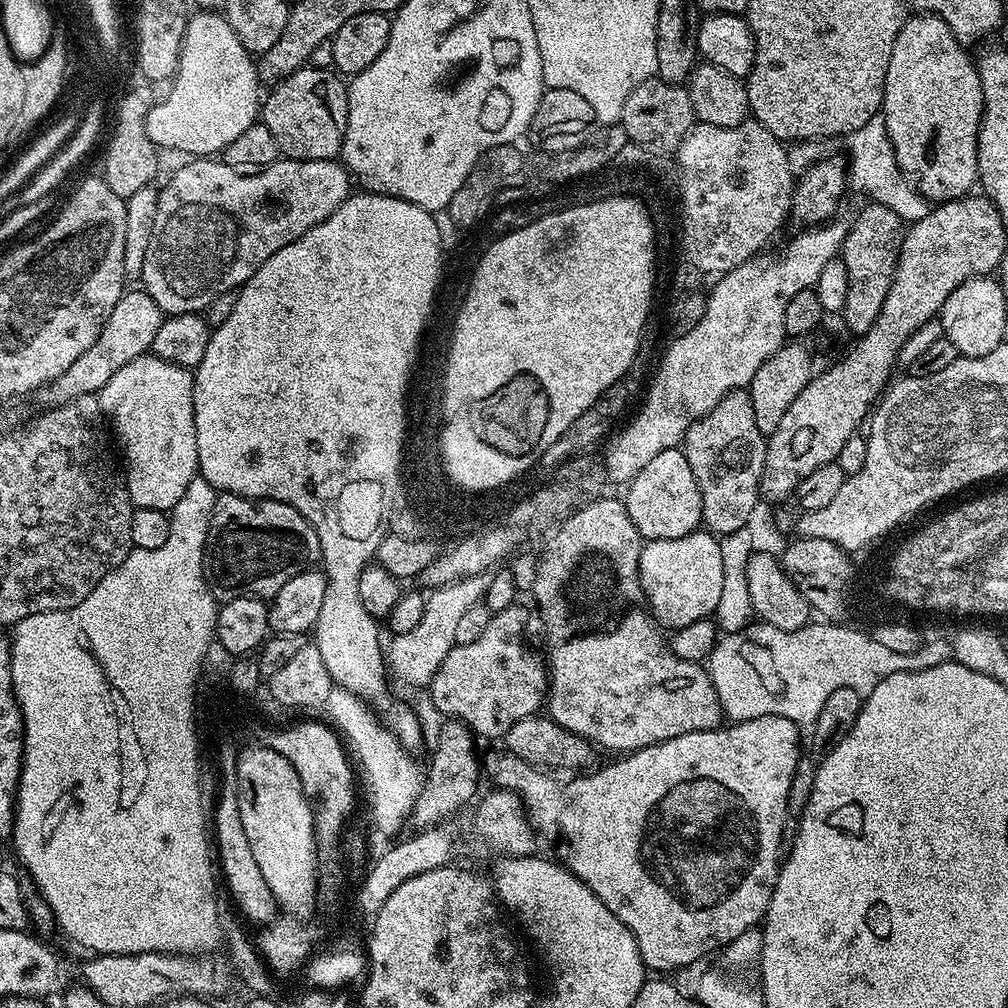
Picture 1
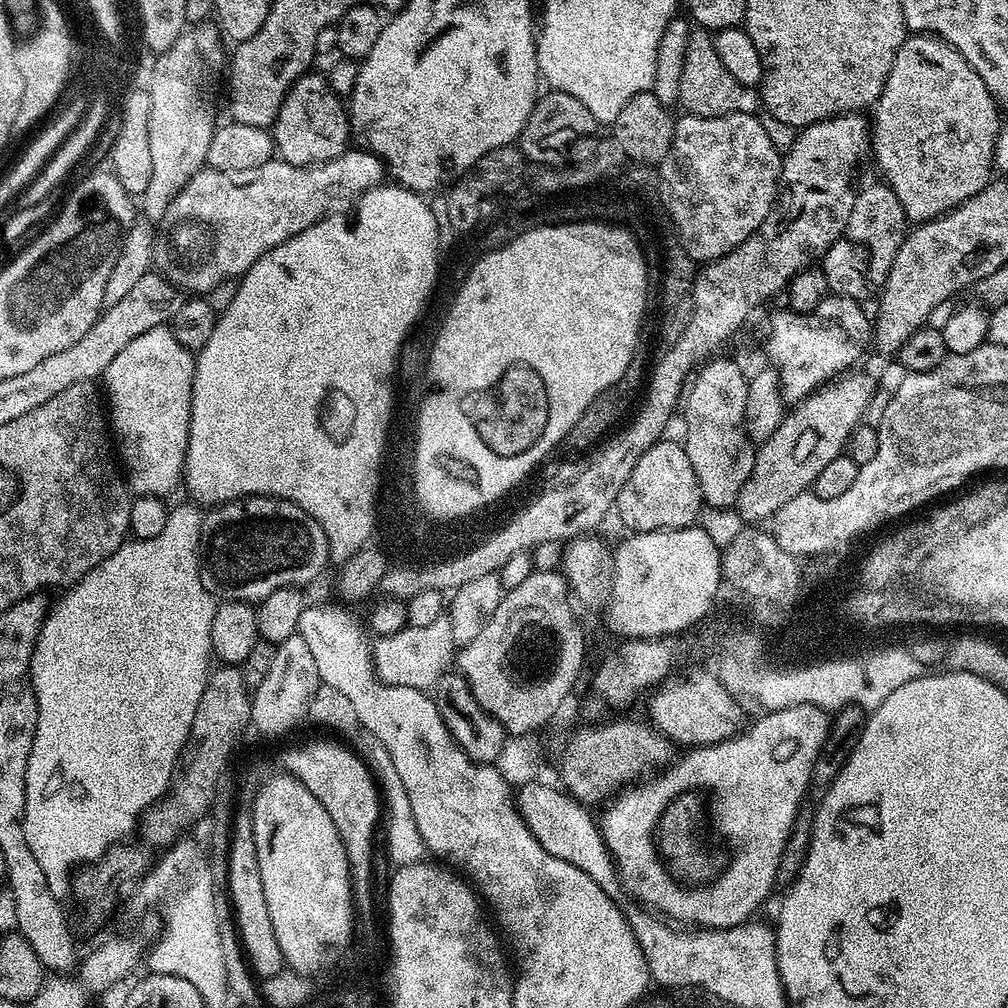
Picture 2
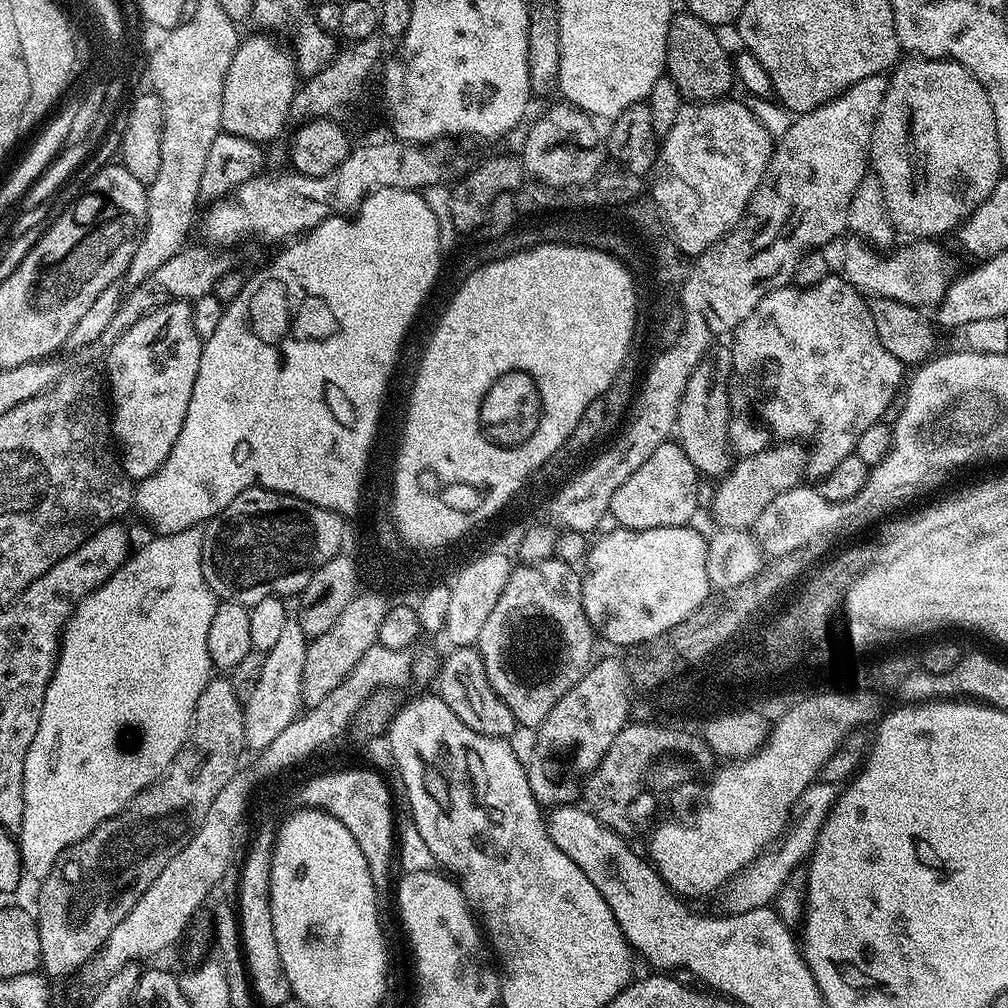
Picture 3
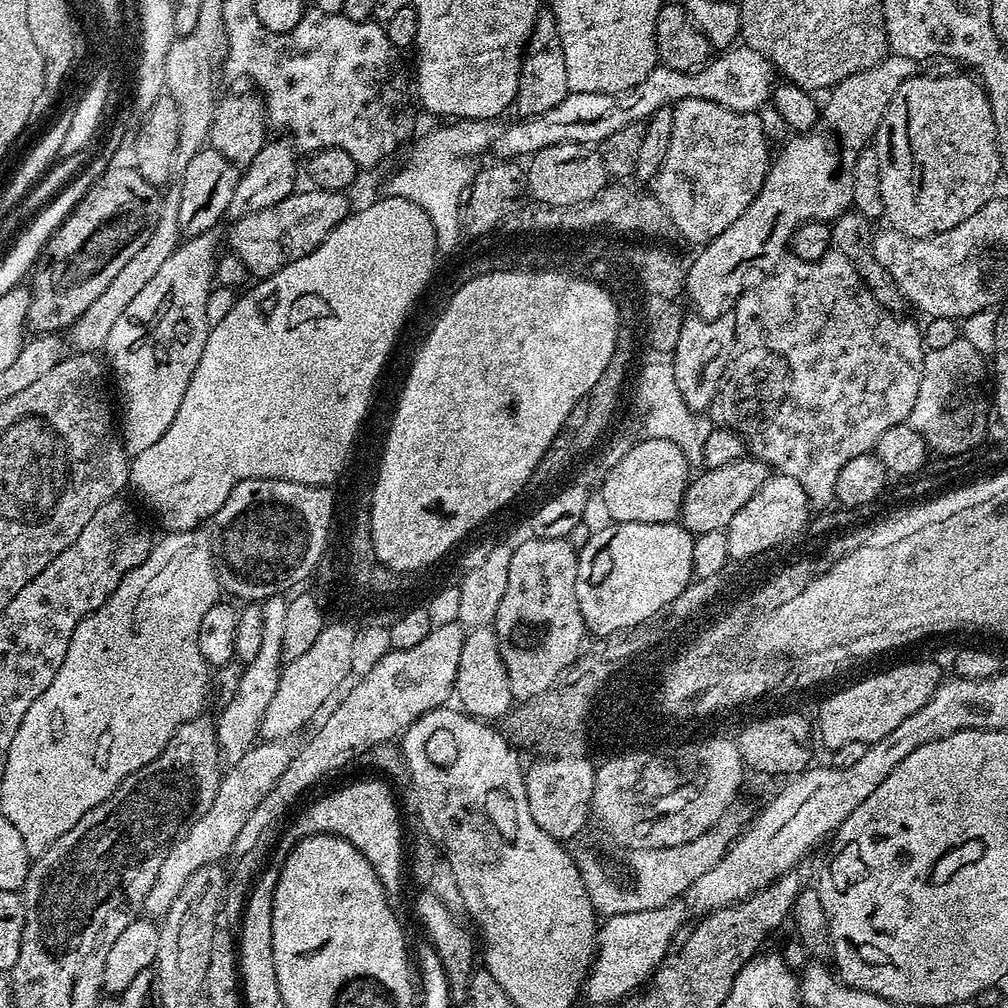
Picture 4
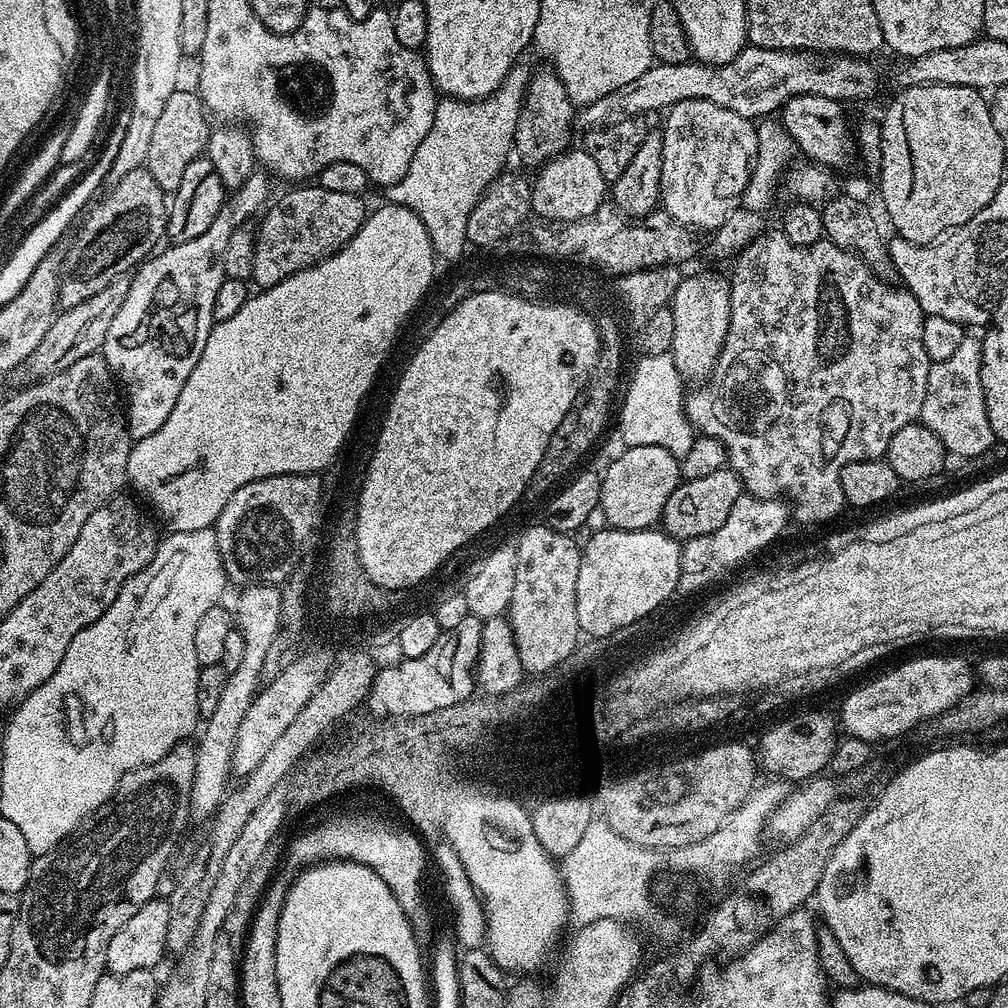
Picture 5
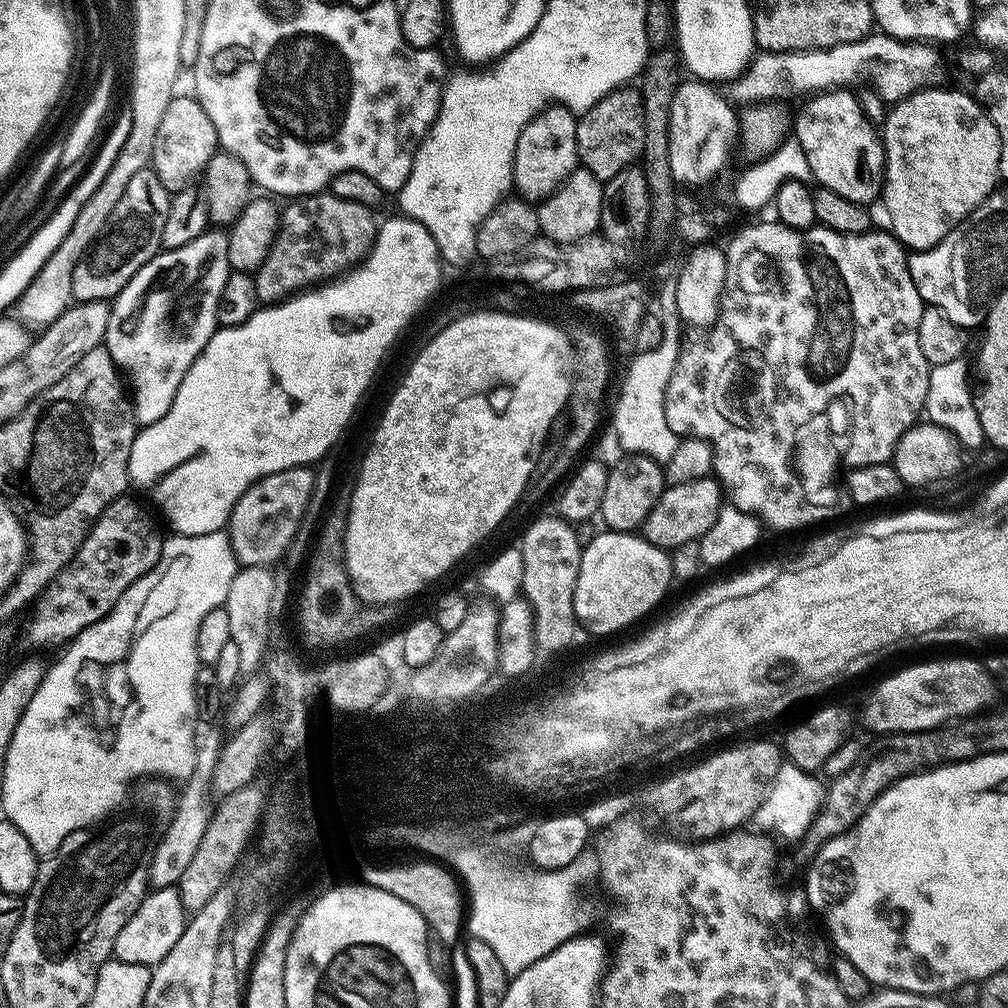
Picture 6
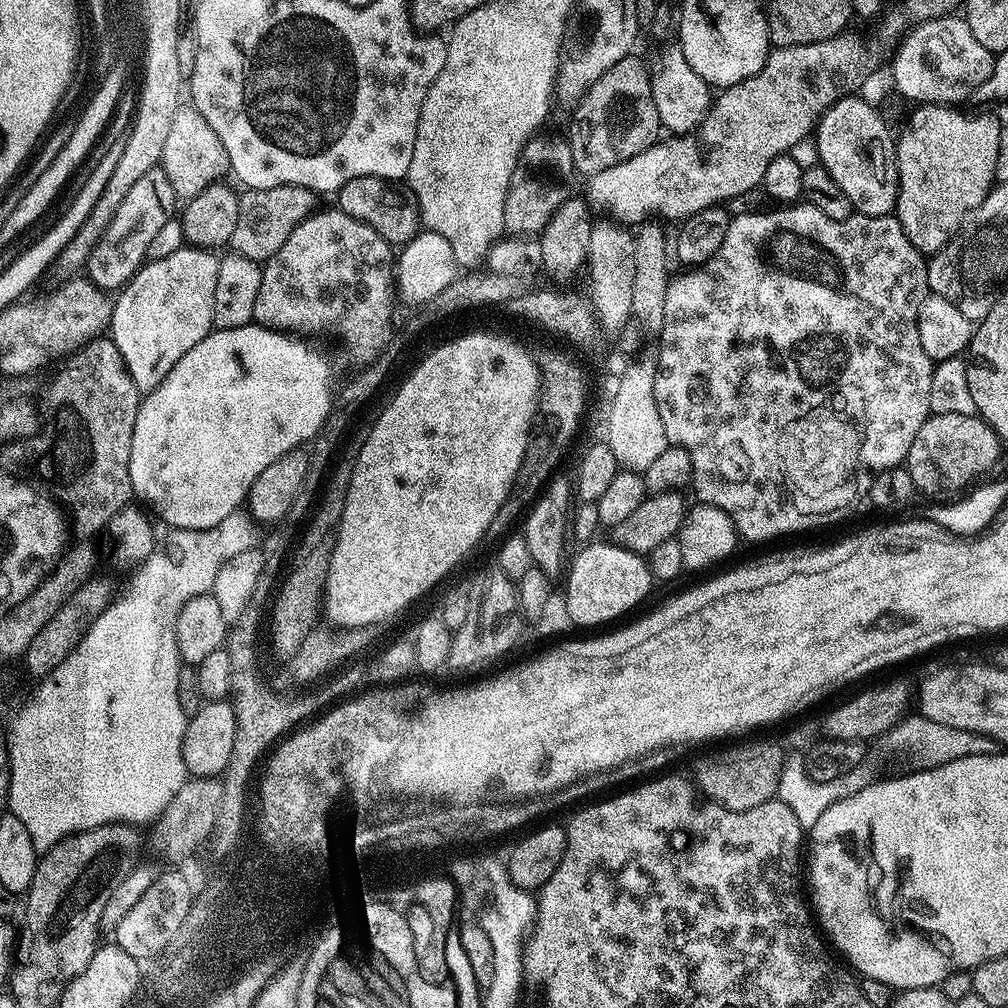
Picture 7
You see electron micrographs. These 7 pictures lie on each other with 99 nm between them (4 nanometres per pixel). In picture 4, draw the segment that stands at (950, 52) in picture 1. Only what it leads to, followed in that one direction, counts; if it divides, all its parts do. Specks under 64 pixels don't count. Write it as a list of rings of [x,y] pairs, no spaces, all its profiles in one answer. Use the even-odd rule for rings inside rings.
[[[921,74],[910,78],[906,82],[902,82],[902,86],[898,86],[894,98],[890,98],[890,106],[886,110],[886,114],[880,123],[880,128],[876,131],[874,137],[874,144],[878,149],[878,166],[880,167],[879,205],[882,209],[883,218],[888,219],[892,223],[889,225],[895,231],[903,234],[903,236],[912,236],[917,240],[918,238],[933,236],[934,234],[942,234],[946,230],[954,230],[954,226],[958,226],[958,222],[966,222],[966,218],[970,218],[970,214],[982,210],[982,206],[986,206],[986,202],[997,195],[996,179],[1000,176],[1002,165],[1000,163],[1000,151],[996,145],[992,107],[988,101],[988,93],[984,91],[983,87],[973,77],[972,80],[968,76],[963,76],[963,74],[954,76]]]

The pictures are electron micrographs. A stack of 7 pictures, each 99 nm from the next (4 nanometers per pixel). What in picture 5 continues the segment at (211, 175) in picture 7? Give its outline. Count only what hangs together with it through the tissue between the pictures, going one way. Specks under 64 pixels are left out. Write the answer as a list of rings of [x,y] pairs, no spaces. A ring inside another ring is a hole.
[[[180,86],[174,94],[170,94],[170,98],[166,98],[166,107],[158,117],[154,134],[150,137],[146,165],[154,182],[158,182],[158,186],[165,194],[176,192],[179,184],[182,183],[186,166],[190,166],[190,162],[199,160],[205,155],[210,135],[208,120],[210,121],[209,113],[195,91],[187,92],[184,86]]]

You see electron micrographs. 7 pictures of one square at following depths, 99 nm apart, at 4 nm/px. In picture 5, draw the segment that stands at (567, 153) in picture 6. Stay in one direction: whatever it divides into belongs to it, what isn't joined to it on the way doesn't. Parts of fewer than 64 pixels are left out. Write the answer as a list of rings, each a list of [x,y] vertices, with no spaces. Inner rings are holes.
[[[533,71],[528,77],[528,87],[524,93],[524,102],[520,105],[520,117],[516,123],[516,139],[514,141],[515,155],[520,155],[520,160],[531,170],[539,170],[544,167],[548,161],[559,156],[561,152],[569,151],[570,144],[568,139],[574,133],[574,105],[572,99],[568,97],[566,86],[562,78],[556,71],[548,72]]]

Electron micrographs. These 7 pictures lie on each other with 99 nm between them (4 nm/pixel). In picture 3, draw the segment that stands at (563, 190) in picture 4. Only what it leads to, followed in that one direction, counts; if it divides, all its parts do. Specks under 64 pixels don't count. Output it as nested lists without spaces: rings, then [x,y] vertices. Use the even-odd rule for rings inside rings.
[[[568,108],[545,111],[542,116],[541,120],[533,122],[532,129],[529,130],[528,137],[524,140],[523,162],[532,170],[532,175],[551,181],[552,184],[582,182],[584,178],[596,171],[596,163],[601,158],[601,150],[595,147],[596,135],[592,132],[592,128],[582,116],[577,116],[576,112],[572,112]]]

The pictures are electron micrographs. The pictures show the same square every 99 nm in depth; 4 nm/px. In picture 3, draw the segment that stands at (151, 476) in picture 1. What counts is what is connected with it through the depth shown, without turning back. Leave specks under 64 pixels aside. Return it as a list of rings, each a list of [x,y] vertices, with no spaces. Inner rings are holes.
[[[173,299],[134,322],[134,326],[130,326],[130,330],[126,330],[126,334],[119,336],[107,349],[106,388],[110,393],[110,423],[121,468],[129,479],[139,482],[156,473],[162,462],[166,462],[174,442],[178,442],[178,434],[190,406],[190,394],[198,378],[203,349],[203,343],[194,330],[191,303]]]

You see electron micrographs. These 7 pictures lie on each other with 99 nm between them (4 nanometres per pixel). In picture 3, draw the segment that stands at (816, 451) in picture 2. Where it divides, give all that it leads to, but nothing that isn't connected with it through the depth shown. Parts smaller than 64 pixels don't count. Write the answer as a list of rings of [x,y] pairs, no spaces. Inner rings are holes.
[[[780,442],[758,454],[741,456],[728,469],[712,496],[712,516],[720,528],[751,529],[759,514],[778,494],[797,487],[807,469],[806,448],[800,442]]]

